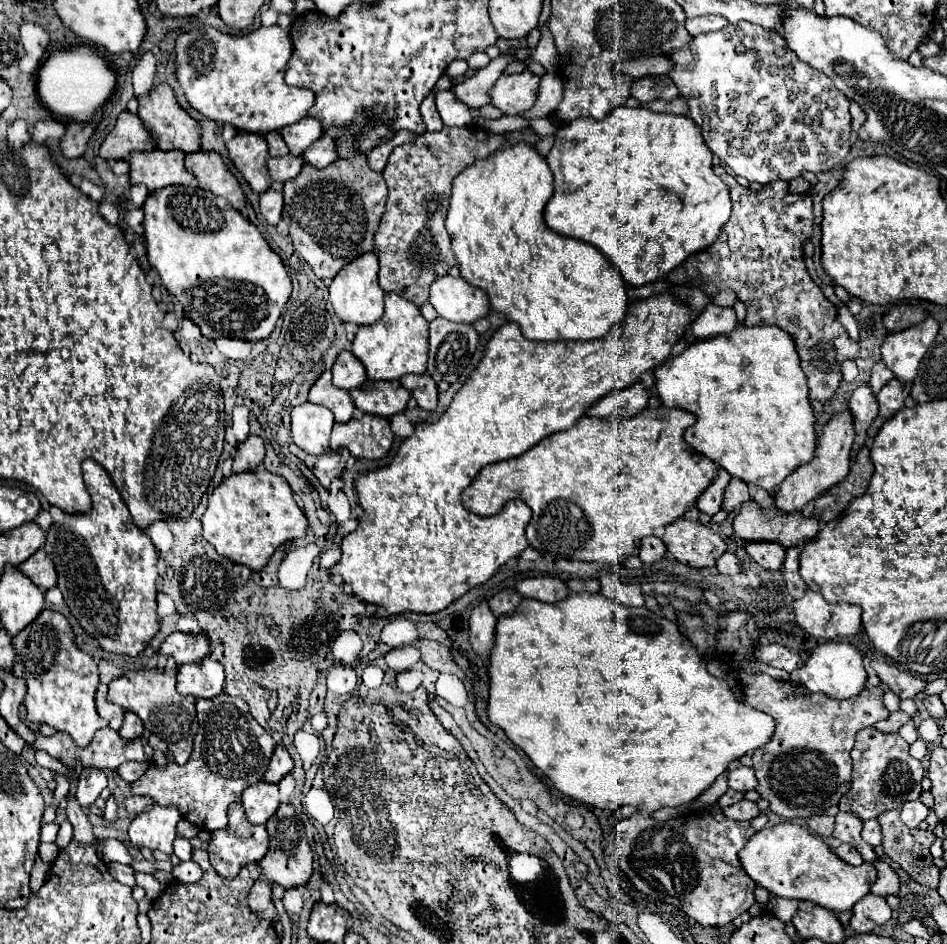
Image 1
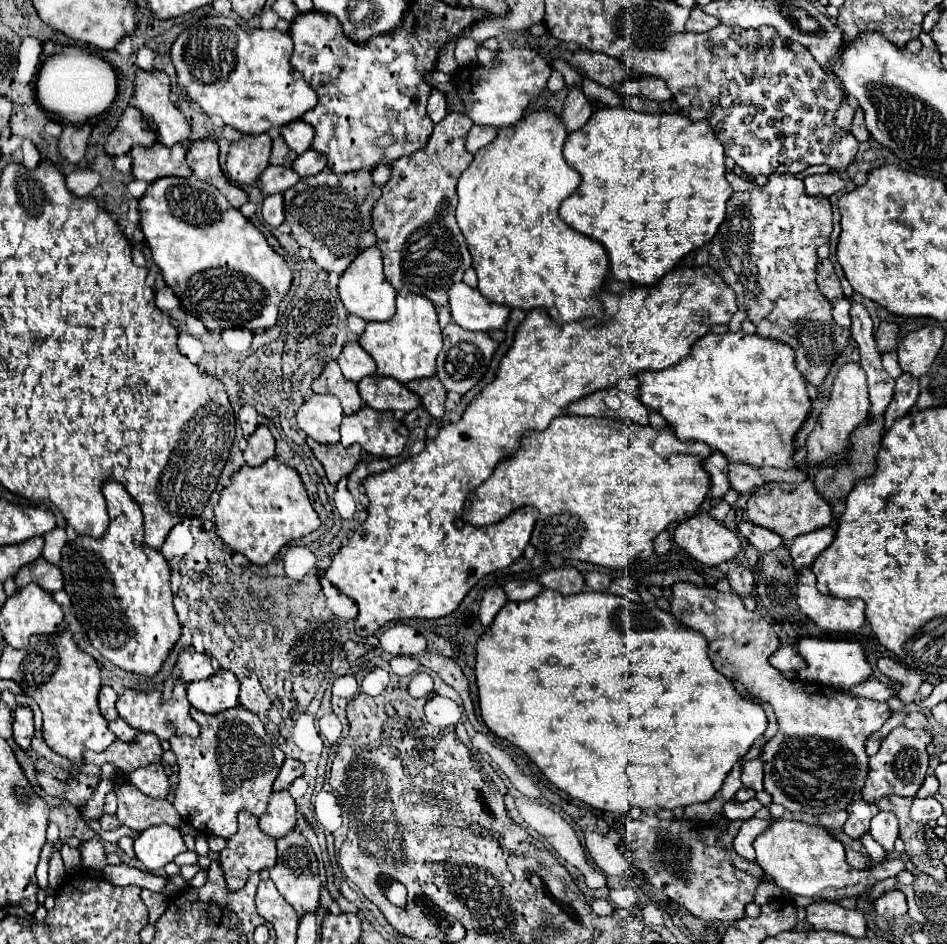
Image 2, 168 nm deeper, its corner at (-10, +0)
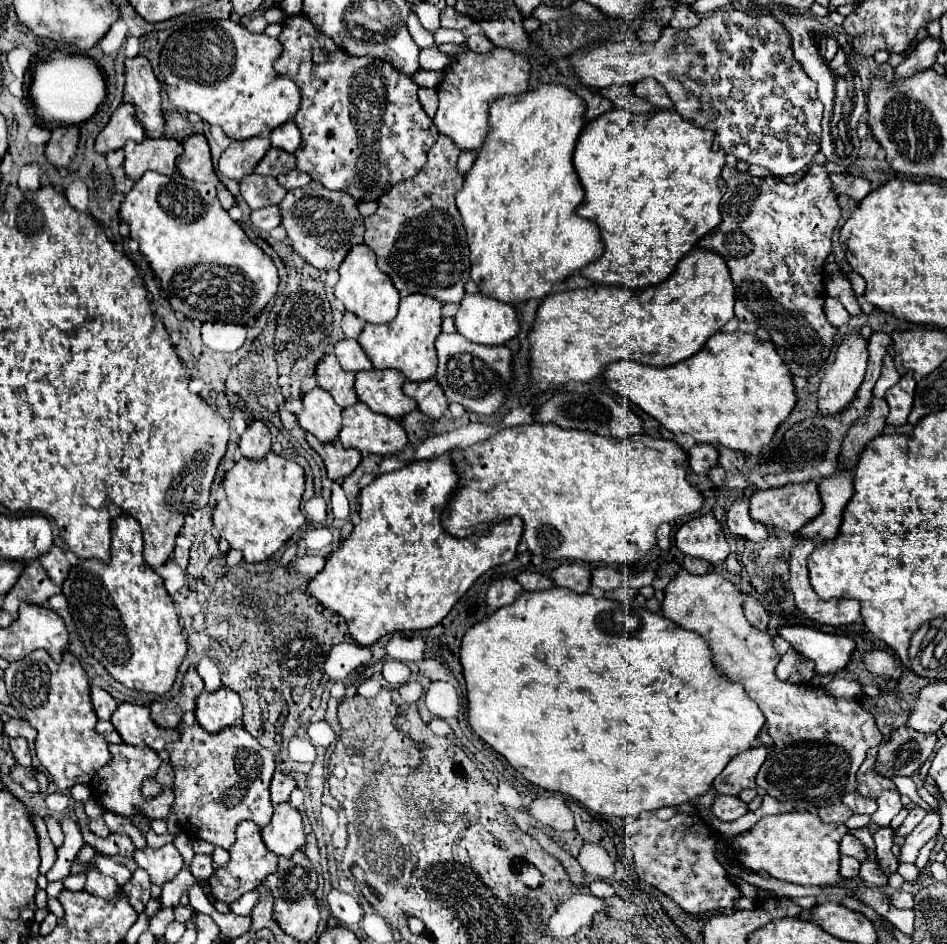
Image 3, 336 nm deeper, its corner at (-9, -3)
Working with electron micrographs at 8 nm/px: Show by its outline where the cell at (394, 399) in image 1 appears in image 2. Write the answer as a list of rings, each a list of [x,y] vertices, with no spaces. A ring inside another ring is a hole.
[[[370,375],[358,383],[358,393],[362,401],[376,411],[412,411],[420,405],[420,397],[412,393],[404,383],[394,381],[394,377]]]

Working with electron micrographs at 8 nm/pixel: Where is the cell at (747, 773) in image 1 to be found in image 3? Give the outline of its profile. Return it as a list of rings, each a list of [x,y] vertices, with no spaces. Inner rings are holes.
[[[755,746],[755,748],[749,748],[747,752],[737,754],[713,782],[713,788],[717,790],[717,794],[735,796],[743,788],[757,788],[755,776],[767,758],[767,752],[769,752],[767,746]]]

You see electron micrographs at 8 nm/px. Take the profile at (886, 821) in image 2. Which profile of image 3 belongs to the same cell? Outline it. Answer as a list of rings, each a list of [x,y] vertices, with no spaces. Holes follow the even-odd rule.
[[[883,792],[879,798],[877,798],[877,812],[871,816],[871,822],[877,826],[877,828],[889,828],[891,820],[901,812],[903,804],[899,800],[899,792]]]

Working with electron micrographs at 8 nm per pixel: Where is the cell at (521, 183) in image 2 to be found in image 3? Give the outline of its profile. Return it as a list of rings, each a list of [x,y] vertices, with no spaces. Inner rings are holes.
[[[541,84],[521,96],[503,96],[493,104],[489,136],[473,168],[465,174],[461,192],[457,192],[457,208],[463,216],[471,248],[471,280],[483,296],[511,306],[543,300],[553,294],[555,284],[563,284],[573,272],[603,256],[599,228],[591,220],[575,216],[575,208],[585,192],[571,156],[583,128],[583,112],[583,100],[559,84]]]

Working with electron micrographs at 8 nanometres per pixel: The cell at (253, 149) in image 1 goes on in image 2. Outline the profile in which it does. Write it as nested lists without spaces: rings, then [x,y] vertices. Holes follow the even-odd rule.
[[[268,133],[242,135],[240,141],[230,145],[226,171],[236,183],[258,185],[260,173],[268,167],[272,139]]]

